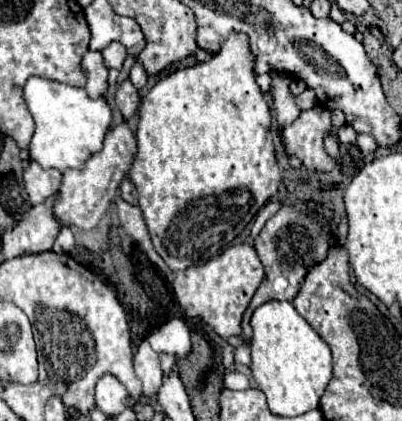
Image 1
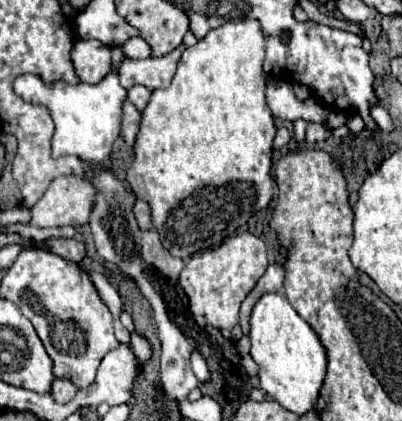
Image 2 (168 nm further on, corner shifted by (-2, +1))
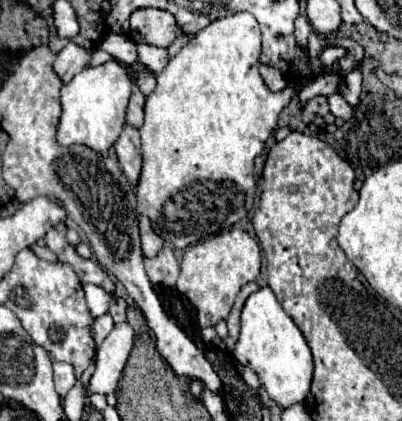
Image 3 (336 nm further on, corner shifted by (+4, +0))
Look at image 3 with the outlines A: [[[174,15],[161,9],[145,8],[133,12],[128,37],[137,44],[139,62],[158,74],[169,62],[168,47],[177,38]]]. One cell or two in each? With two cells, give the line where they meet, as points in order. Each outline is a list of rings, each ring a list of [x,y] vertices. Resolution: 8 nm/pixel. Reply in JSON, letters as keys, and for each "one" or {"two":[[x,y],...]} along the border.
{"A":{"two":[[137,44],[146,42],[167,48]]}}

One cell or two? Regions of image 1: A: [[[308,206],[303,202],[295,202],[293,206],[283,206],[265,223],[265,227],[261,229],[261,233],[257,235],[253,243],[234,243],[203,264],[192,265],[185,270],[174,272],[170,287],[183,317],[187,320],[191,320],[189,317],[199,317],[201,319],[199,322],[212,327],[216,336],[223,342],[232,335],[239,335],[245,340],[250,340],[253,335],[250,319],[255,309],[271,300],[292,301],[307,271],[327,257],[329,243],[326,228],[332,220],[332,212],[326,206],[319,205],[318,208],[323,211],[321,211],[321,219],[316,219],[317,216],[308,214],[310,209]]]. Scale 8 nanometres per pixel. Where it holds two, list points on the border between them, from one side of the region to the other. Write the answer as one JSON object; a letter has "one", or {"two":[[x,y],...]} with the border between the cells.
{"A":{"two":[[253,243],[258,259],[263,267],[264,276],[241,315],[241,335]]}}

